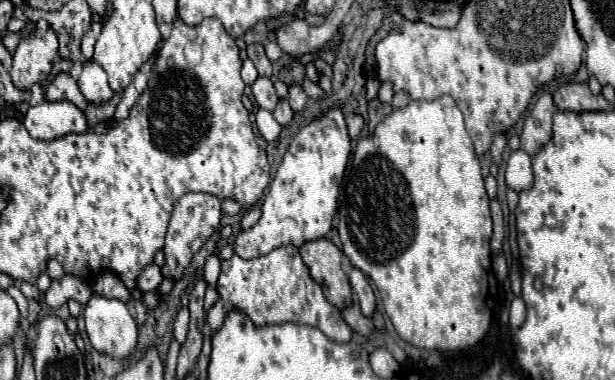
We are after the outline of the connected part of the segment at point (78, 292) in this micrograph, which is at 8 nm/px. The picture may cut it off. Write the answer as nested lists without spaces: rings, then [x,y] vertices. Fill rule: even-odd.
[[[64,275],[58,281],[52,281],[50,289],[44,293],[44,303],[52,309],[62,307],[68,299],[76,299],[78,303],[86,305],[86,301],[92,295],[92,285],[82,281],[80,277],[72,277],[72,275]]]

